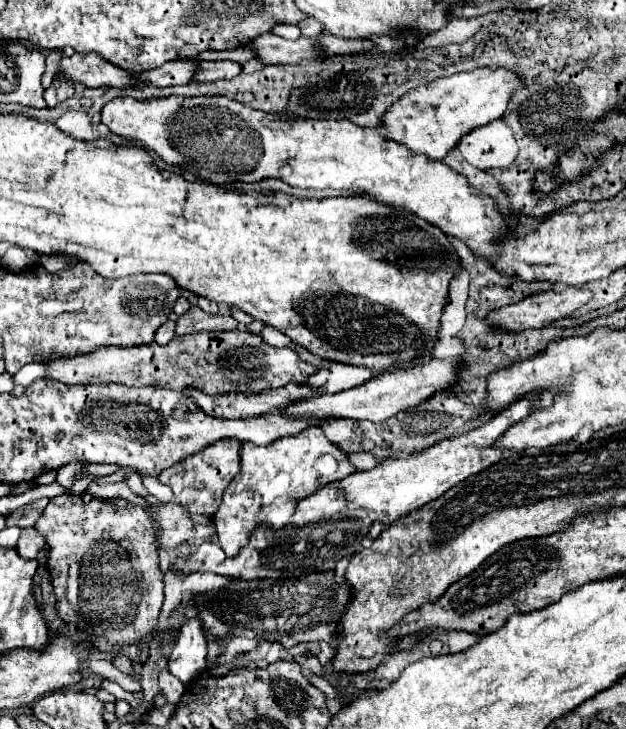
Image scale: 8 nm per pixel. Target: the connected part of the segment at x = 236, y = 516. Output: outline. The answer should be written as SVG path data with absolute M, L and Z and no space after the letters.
M311 426L295 436L285 436L269 446L243 442L241 472L231 480L223 494L223 502L213 516L217 538L226 556L231 558L249 542L253 530L261 524L283 528L295 514L297 500L317 492L325 484L357 472L349 456L339 450L321 428Z

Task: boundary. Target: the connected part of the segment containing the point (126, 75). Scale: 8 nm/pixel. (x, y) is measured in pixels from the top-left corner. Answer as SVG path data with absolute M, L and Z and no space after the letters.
M73 54L63 56L59 72L71 82L81 82L89 88L113 86L113 88L129 88L137 86L137 80L131 72L123 72L123 68L115 68L115 64L107 64L101 56L91 54Z

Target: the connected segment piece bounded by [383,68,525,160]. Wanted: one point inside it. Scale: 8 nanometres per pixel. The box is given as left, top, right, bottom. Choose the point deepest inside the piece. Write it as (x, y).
(430, 119)

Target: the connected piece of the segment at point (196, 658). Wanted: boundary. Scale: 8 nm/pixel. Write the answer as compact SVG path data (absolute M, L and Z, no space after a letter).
M199 616L187 618L187 622L181 626L175 648L169 656L169 664L167 664L169 672L177 676L181 682L187 682L195 674L205 670L207 642L209 642L207 632L203 632L203 624L199 624Z

